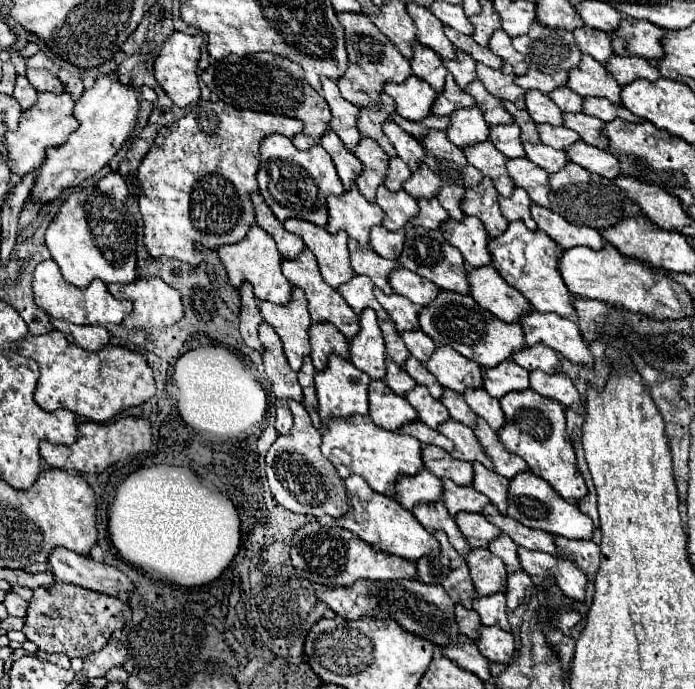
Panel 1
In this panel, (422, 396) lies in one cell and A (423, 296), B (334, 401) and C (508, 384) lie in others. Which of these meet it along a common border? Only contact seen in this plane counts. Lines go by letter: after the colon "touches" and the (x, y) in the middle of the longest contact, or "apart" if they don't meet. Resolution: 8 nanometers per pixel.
A: apart
B: apart
C: apart

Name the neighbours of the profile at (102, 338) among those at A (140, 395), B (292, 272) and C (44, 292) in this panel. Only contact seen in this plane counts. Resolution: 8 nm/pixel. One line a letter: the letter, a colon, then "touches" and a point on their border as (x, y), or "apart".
A: touches (78, 345)
B: apart
C: touches (76, 324)

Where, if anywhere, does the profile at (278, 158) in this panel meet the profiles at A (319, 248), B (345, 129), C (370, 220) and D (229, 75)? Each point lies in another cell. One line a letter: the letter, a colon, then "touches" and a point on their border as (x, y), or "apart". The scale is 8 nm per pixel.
A: touches (304, 219)
B: apart
C: touches (325, 204)
D: touches (301, 149)

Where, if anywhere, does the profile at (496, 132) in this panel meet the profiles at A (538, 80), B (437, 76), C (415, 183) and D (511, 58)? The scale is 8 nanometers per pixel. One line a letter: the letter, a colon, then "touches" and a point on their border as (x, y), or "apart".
A: apart
B: apart
C: apart
D: apart

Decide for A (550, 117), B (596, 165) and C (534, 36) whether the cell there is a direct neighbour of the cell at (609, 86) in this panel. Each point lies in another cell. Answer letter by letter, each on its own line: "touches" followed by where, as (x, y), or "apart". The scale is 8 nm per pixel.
A: apart
B: apart
C: touches (577, 63)

